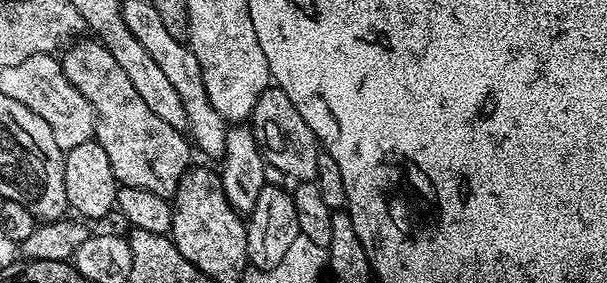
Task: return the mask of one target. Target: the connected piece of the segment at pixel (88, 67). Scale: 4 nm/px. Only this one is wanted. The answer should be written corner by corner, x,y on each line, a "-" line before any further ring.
76,40
76,45
67,54
62,54
61,60
63,74
69,83
73,83
73,87
77,87
77,91
81,91
81,95
85,95
95,108
94,140
105,147
105,155
109,155
120,186
137,187
141,191
153,191
153,195
174,198
192,164
192,142
180,130
169,127
165,119
153,115
149,103
141,99
137,87
133,87
129,75
125,75
121,63
117,63
117,59
113,59
98,40
90,40

